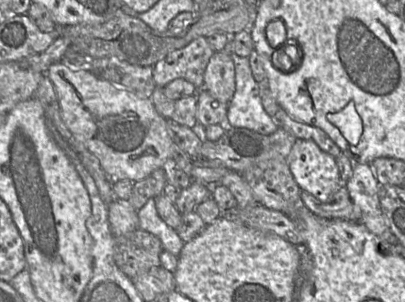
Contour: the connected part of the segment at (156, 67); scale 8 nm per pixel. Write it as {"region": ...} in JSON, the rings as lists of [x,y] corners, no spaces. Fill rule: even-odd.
{"region":[[[198,37],[188,45],[168,53],[153,65],[153,80],[165,87],[175,79],[191,82],[197,90],[204,89],[204,72],[214,50],[206,37]]]}

